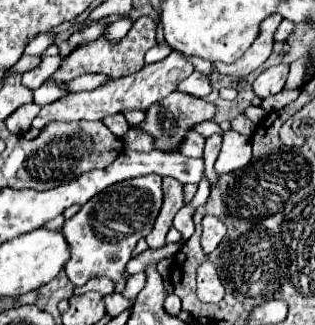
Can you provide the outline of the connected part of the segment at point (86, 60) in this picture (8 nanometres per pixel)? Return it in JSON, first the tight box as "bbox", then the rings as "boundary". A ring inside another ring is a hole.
{"bbox":[54,26,156,82],"boundary":[[[132,26],[130,32],[118,44],[114,44],[114,46],[110,42],[106,42],[104,38],[98,38],[96,42],[92,42],[88,46],[82,46],[82,48],[76,48],[72,54],[68,54],[62,60],[62,66],[54,72],[54,78],[58,82],[70,82],[70,80],[74,80],[78,76],[84,76],[84,74],[90,74],[90,72],[108,74],[112,78],[136,74],[144,66],[144,54],[152,46],[156,46],[156,38],[154,36],[156,36],[156,32],[150,26]]]}

